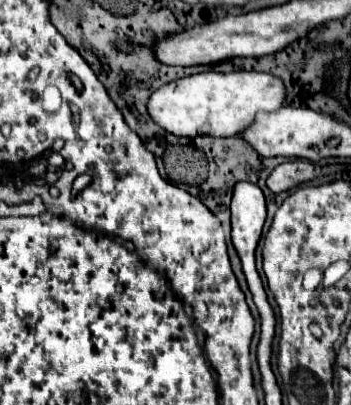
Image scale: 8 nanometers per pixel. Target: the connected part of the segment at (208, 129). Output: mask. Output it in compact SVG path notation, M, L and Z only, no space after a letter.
M202 72L188 78L174 80L158 88L148 102L150 116L164 130L196 138L214 136L230 138L242 134L258 112L276 112L286 104L286 86L280 78L266 72Z

